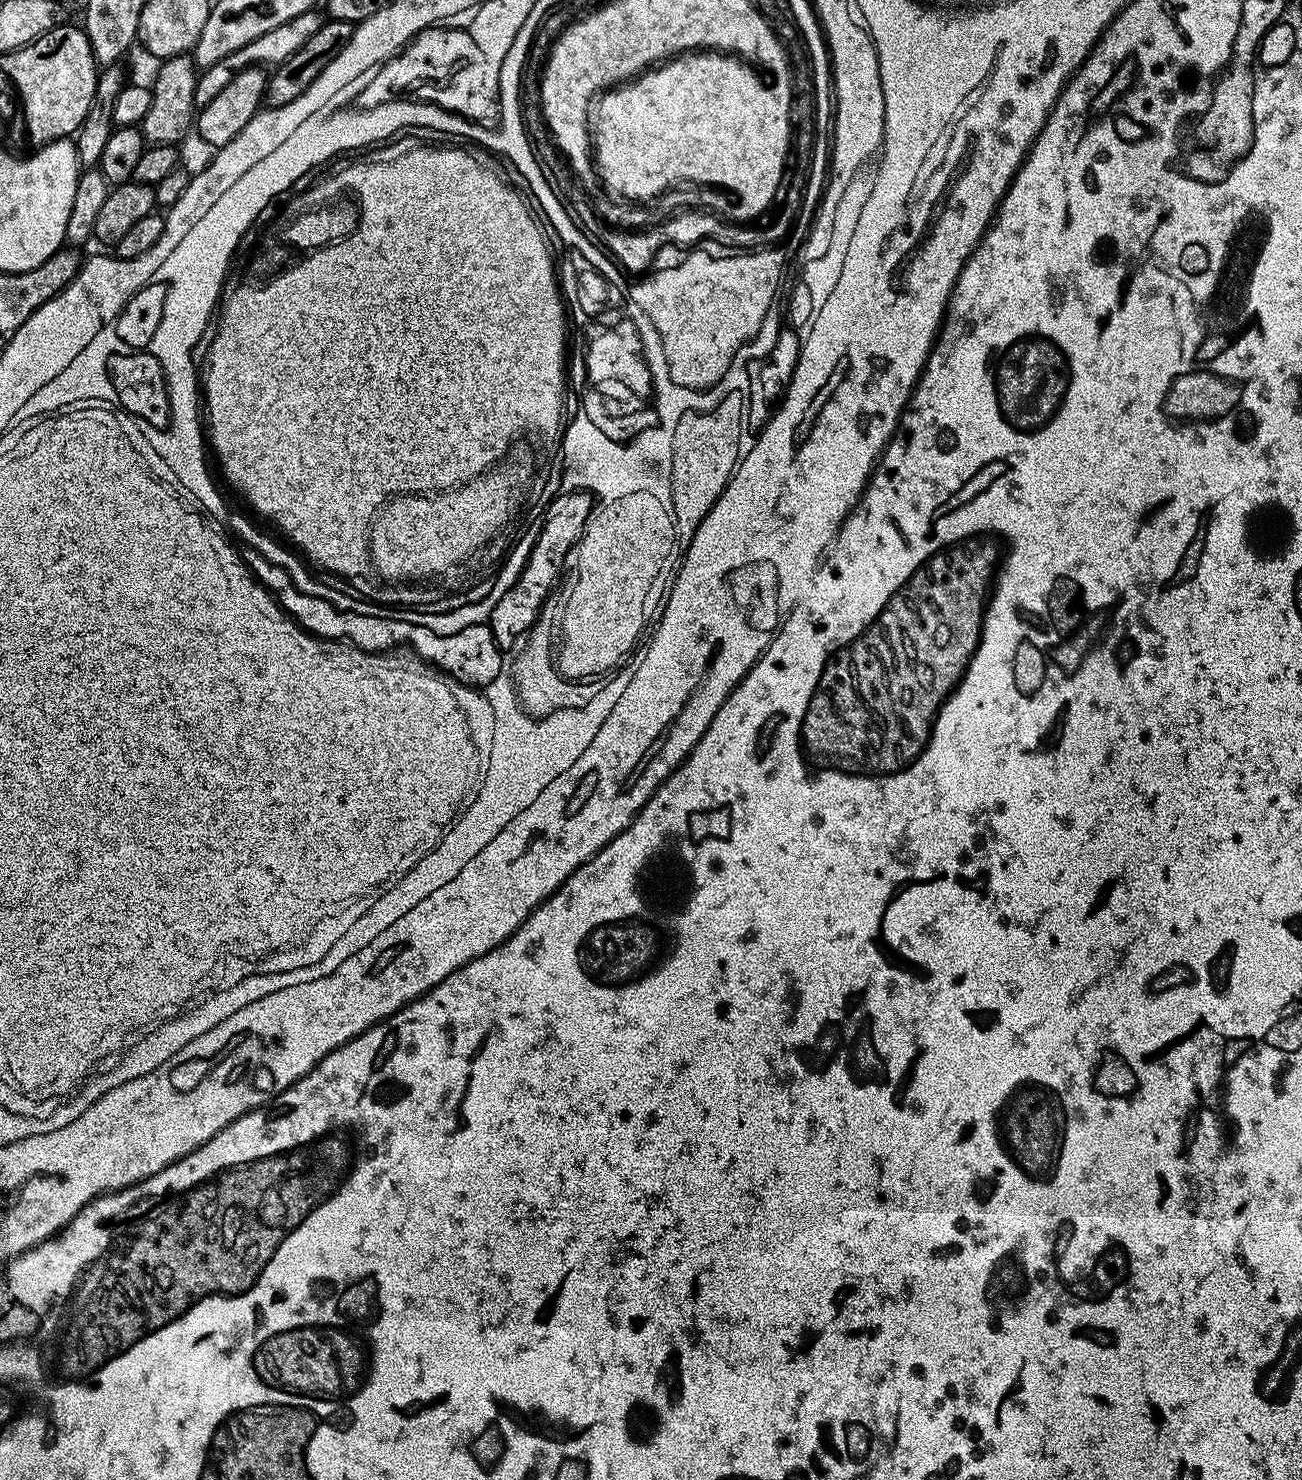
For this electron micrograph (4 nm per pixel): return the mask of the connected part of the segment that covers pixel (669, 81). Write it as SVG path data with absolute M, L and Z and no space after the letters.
M690 54L651 69L625 86L607 91L599 99L598 112L594 114L594 162L608 190L621 199L646 200L659 197L677 185L676 182L692 183L695 178L702 178L702 186L704 178L706 186L722 180L740 188L740 192L752 192L752 188L764 188L764 192L768 192L768 184L774 188L780 172L780 156L785 156L792 146L788 126L792 90L782 82L767 89L747 66L750 67L730 54Z

